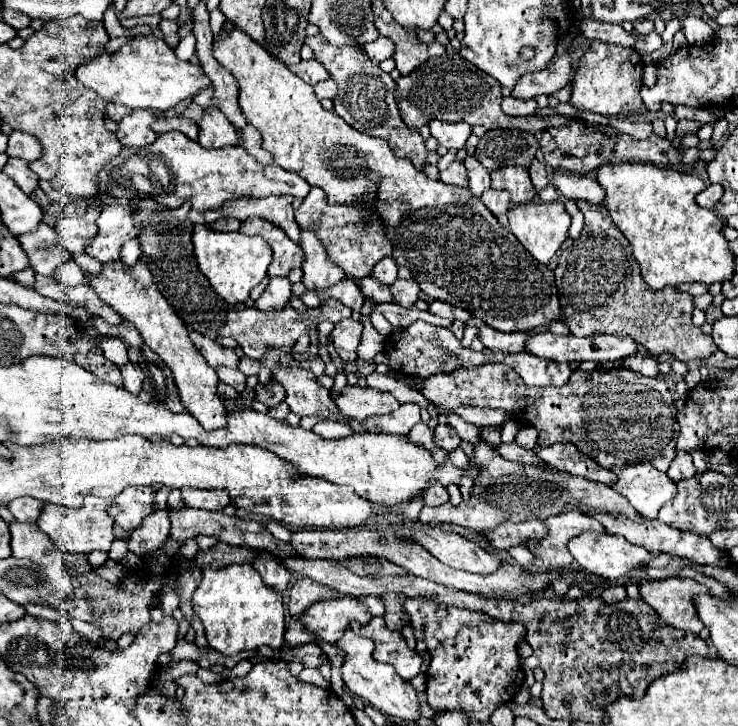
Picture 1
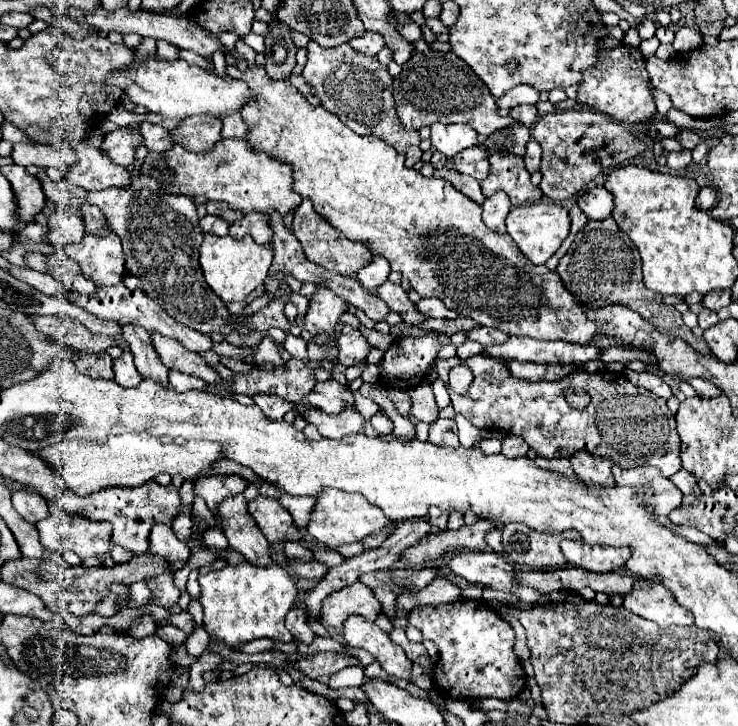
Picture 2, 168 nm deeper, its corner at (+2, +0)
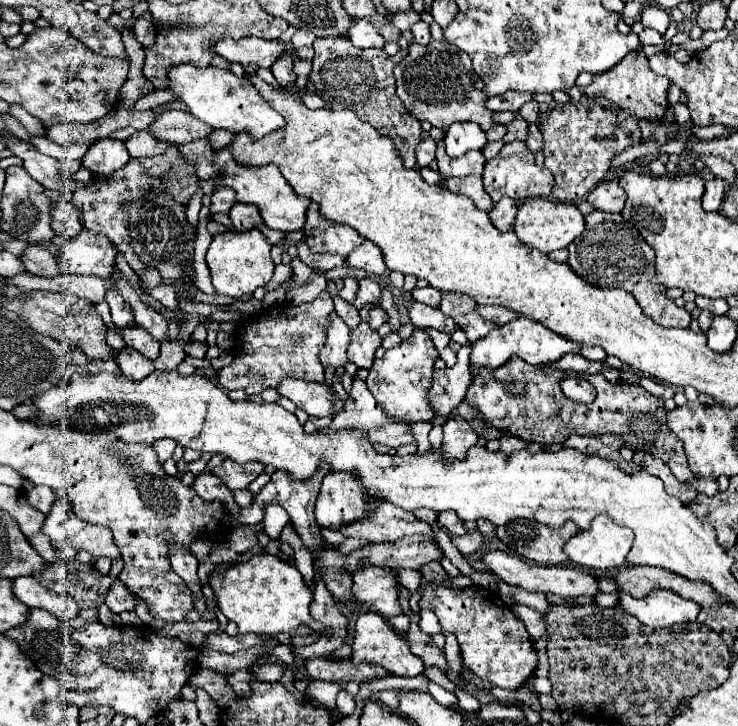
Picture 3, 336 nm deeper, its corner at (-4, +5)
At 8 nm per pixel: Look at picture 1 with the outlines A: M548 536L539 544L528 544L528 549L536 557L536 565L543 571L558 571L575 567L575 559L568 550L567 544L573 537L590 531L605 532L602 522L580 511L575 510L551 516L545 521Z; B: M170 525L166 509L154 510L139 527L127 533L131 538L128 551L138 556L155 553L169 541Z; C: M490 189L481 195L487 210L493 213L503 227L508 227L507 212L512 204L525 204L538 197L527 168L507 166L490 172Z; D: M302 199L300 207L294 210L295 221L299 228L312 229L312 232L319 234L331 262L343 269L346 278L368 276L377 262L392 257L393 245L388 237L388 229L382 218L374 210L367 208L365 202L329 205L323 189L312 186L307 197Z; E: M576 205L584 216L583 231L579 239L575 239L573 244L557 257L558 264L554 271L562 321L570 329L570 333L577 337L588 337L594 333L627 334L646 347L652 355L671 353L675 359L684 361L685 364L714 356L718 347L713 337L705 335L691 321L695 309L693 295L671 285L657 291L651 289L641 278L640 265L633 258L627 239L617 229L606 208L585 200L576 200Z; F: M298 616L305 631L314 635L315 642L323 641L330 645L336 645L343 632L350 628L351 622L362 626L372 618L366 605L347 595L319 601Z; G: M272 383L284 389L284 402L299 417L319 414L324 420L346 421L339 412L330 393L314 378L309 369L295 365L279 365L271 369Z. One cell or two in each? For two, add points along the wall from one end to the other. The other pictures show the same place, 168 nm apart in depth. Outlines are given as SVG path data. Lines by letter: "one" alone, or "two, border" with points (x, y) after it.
A: one
B: one
C: two, border (490, 188), (504, 189), (509, 194), (509, 200), (512, 203)
D: one
E: one
F: one
G: one

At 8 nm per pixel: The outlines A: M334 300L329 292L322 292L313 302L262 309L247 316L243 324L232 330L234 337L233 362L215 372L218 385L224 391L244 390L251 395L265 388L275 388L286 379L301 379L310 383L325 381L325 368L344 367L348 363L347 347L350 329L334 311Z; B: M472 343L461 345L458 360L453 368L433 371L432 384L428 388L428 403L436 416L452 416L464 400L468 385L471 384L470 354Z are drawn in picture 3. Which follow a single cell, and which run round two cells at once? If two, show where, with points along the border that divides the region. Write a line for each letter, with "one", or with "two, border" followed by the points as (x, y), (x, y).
A: two, border (334, 311), (327, 319), (325, 339), (318, 355), (320, 363), (324, 368)
B: one

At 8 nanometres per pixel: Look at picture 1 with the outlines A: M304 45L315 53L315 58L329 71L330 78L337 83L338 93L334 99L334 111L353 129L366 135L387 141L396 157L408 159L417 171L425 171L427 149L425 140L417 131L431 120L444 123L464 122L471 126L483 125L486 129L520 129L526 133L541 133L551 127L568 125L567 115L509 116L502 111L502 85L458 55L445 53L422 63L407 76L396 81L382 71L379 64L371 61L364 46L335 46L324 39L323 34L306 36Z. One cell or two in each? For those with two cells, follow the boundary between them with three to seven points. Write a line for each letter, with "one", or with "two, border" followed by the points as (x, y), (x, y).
A: two, border (396, 81), (393, 93), (402, 121), (412, 130), (416, 130)

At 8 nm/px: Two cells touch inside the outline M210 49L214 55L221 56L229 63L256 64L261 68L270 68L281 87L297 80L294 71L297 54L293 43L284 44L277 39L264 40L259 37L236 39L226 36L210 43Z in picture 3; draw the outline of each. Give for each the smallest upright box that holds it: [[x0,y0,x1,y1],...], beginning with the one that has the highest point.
[[210,36,294,68],[270,49,297,87]]

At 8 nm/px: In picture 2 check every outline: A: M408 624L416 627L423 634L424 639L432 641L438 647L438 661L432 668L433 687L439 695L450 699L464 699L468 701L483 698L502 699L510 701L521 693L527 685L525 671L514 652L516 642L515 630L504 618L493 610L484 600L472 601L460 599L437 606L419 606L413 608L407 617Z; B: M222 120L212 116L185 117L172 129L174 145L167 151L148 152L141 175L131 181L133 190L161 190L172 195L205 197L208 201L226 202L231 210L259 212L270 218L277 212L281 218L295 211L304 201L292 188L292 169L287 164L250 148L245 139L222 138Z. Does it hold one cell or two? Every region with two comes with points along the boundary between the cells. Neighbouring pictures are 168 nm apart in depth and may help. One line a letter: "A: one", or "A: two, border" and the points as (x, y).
A: one
B: two, border (222, 138), (212, 147), (199, 151), (190, 150), (178, 143), (174, 144)

